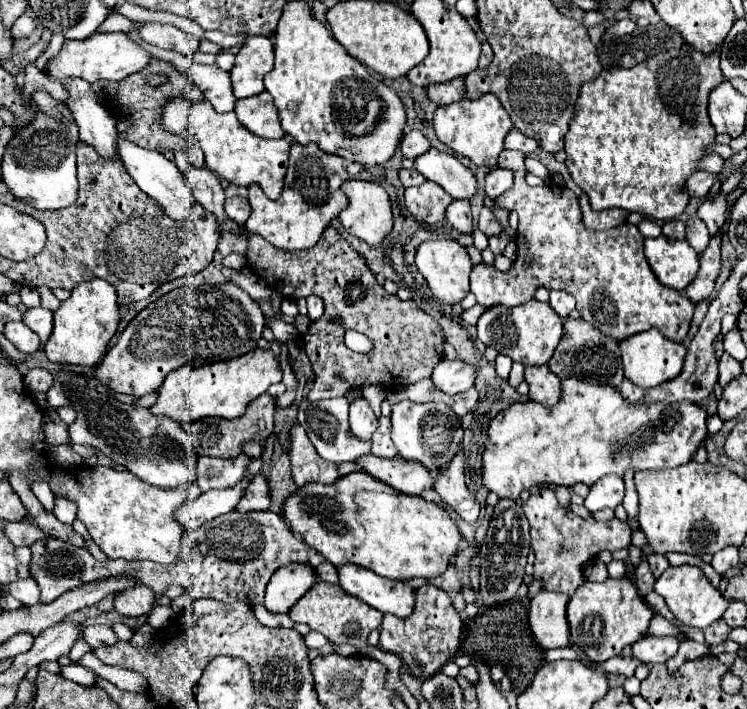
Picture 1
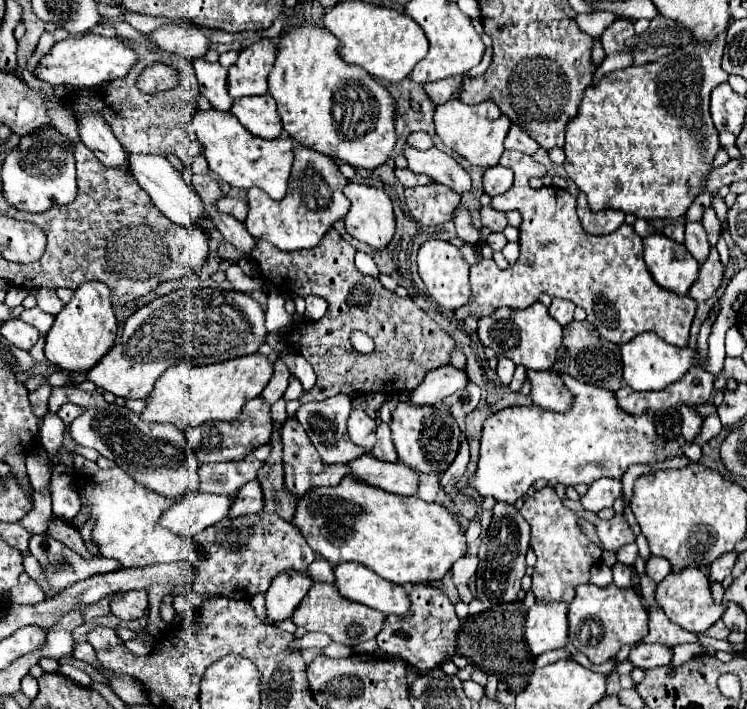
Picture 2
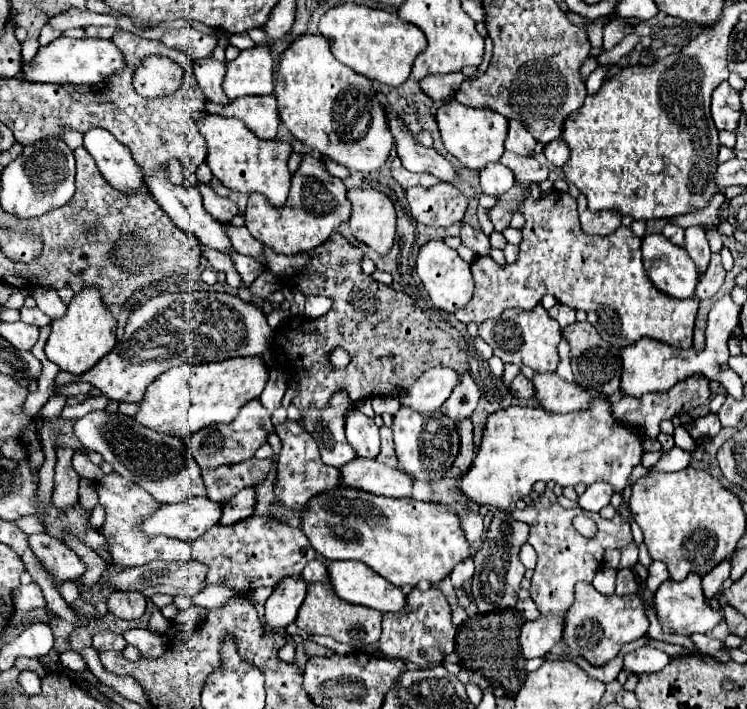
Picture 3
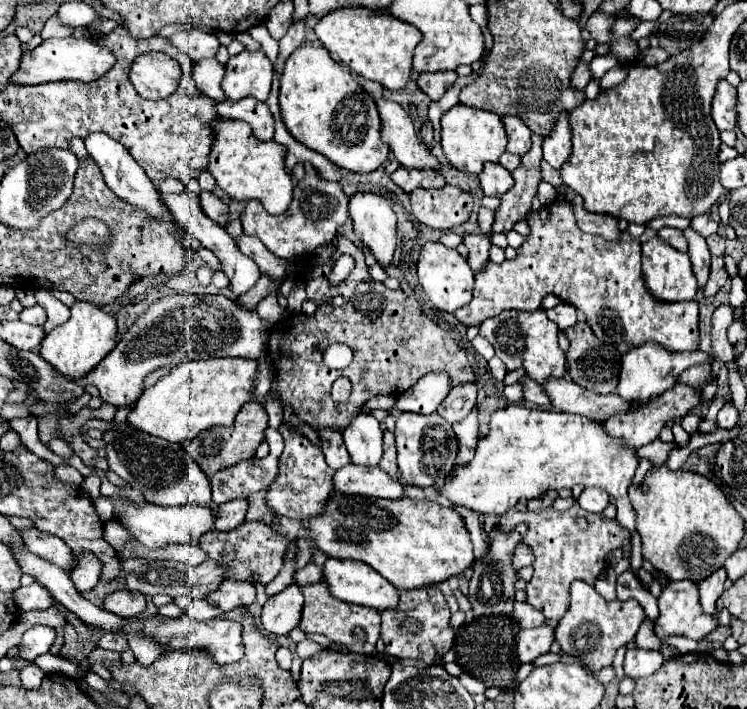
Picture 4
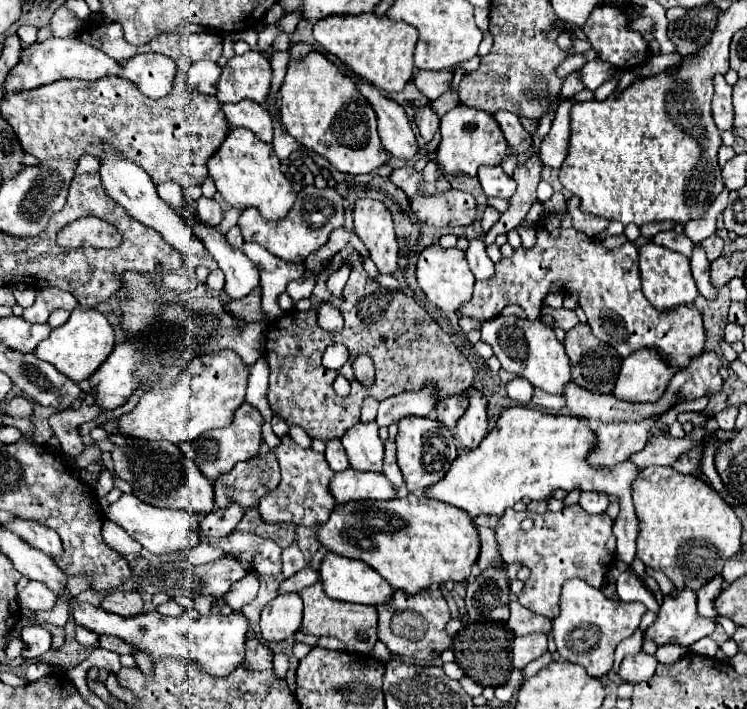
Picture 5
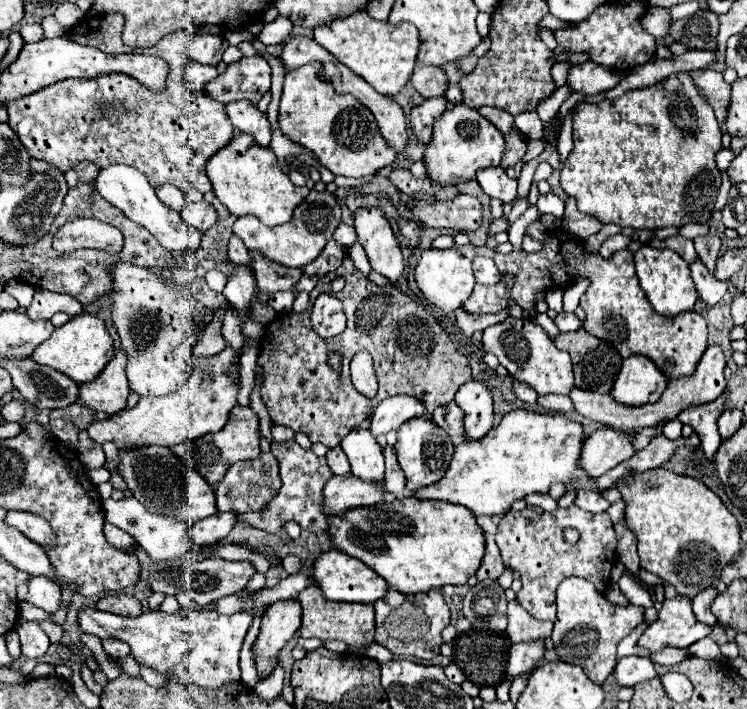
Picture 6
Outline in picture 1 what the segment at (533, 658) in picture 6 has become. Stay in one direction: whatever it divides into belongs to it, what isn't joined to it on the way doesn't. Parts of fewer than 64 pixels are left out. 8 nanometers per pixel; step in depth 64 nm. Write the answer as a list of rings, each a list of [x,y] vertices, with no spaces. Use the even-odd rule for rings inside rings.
[[[542,588],[530,602],[530,630],[544,650],[562,648],[568,644],[568,620],[566,620],[568,596],[564,592],[550,592]]]

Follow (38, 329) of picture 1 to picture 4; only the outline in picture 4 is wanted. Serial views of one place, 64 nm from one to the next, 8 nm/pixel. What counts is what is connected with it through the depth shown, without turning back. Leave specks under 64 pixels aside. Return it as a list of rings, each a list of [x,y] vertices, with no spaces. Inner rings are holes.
[[[36,304],[32,308],[24,308],[20,312],[20,320],[26,322],[26,324],[36,324],[36,326],[42,326],[46,322],[46,312]]]

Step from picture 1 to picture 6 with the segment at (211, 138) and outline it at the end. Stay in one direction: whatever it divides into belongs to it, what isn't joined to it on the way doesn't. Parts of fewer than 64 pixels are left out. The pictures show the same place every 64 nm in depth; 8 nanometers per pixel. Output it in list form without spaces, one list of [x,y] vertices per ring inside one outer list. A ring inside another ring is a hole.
[[[234,134],[226,148],[218,150],[206,164],[208,178],[218,200],[234,214],[254,214],[266,226],[286,224],[294,208],[306,198],[308,188],[296,188],[290,178],[280,170],[276,154],[270,148],[258,148],[252,136]]]

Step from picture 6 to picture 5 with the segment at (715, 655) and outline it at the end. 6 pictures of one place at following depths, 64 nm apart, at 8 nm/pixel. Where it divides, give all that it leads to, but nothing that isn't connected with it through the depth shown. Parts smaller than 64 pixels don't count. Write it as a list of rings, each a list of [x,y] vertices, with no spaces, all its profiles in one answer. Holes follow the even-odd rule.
[[[704,637],[690,646],[690,651],[694,654],[704,654],[708,658],[712,658],[718,649],[719,646],[710,637]]]

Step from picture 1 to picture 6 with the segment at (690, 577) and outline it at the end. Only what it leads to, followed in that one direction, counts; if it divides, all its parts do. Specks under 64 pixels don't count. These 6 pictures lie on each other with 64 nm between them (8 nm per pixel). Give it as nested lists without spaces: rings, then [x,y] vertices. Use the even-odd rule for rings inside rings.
[[[676,596],[672,600],[664,600],[658,620],[646,628],[638,644],[652,654],[664,646],[688,648],[690,644],[706,638],[710,632],[712,626],[698,622],[694,616],[692,598]]]

